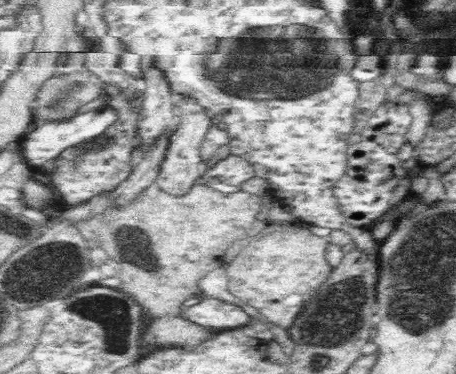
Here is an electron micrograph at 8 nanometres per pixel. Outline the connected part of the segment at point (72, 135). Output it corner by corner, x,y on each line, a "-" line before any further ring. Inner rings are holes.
107,106
81,114
77,113
71,119
39,123
33,131
28,134
25,133
25,139
21,141
20,155
24,158
23,161
33,170
44,169
47,172
52,171
53,161
59,157
61,151
101,135
115,120
114,111
110,109
110,106

